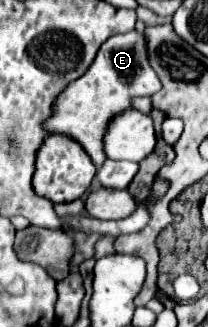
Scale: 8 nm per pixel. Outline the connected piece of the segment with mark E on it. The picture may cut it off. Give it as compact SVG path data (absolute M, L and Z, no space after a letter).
M134 29L128 33L114 35L100 47L92 67L80 79L72 81L64 89L64 95L56 99L52 117L46 121L46 129L48 133L64 133L80 141L86 153L92 157L94 165L102 167L108 159L104 153L104 135L108 123L116 115L132 109L134 97L154 95L156 91L160 91L160 87L162 83L148 63L148 45L144 33Z

